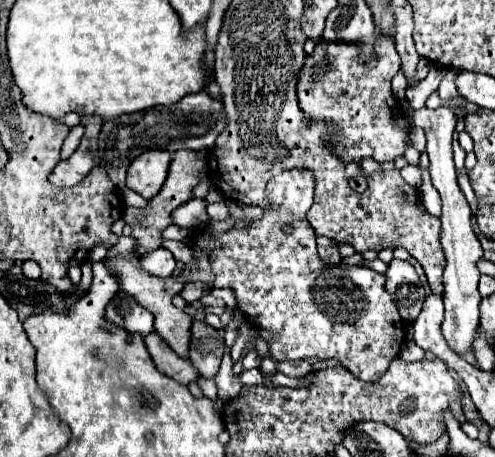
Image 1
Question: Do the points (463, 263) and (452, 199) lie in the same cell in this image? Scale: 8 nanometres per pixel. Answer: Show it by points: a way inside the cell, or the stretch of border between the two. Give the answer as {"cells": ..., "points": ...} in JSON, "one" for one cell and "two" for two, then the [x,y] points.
{"cells":"one","points":[[457,231]]}

